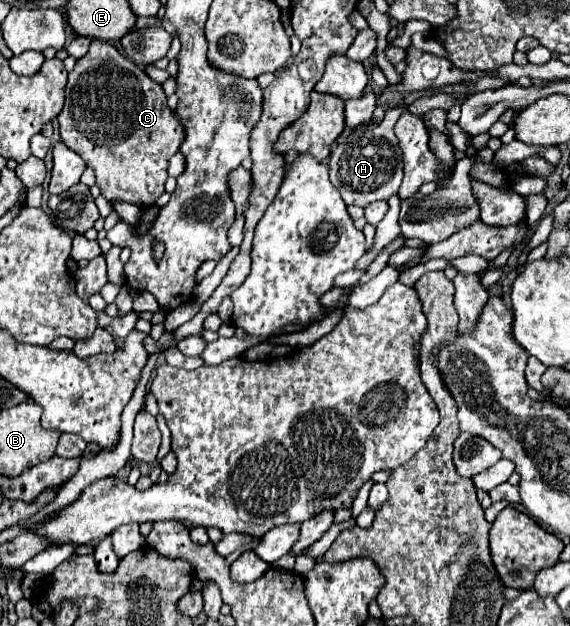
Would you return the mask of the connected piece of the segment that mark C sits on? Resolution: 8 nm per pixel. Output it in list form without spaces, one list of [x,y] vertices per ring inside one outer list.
[[[91,41],[91,47],[89,47],[89,53],[85,57],[81,57],[75,65],[75,69],[69,73],[69,79],[67,79],[67,87],[65,87],[65,105],[63,105],[63,111],[61,115],[57,117],[59,119],[59,133],[61,133],[61,139],[63,143],[73,149],[75,153],[79,153],[89,167],[95,169],[95,175],[97,175],[97,187],[101,189],[101,195],[107,197],[107,199],[121,199],[121,201],[129,201],[129,203],[135,203],[135,205],[155,205],[157,197],[165,191],[165,179],[167,179],[167,163],[169,159],[179,151],[181,147],[181,141],[185,139],[185,131],[183,131],[183,125],[179,121],[179,117],[167,107],[167,95],[163,91],[163,87],[159,83],[155,83],[153,79],[147,77],[145,71],[141,71],[133,61],[129,61],[127,57],[123,57],[115,45],[107,43],[107,41]]]

